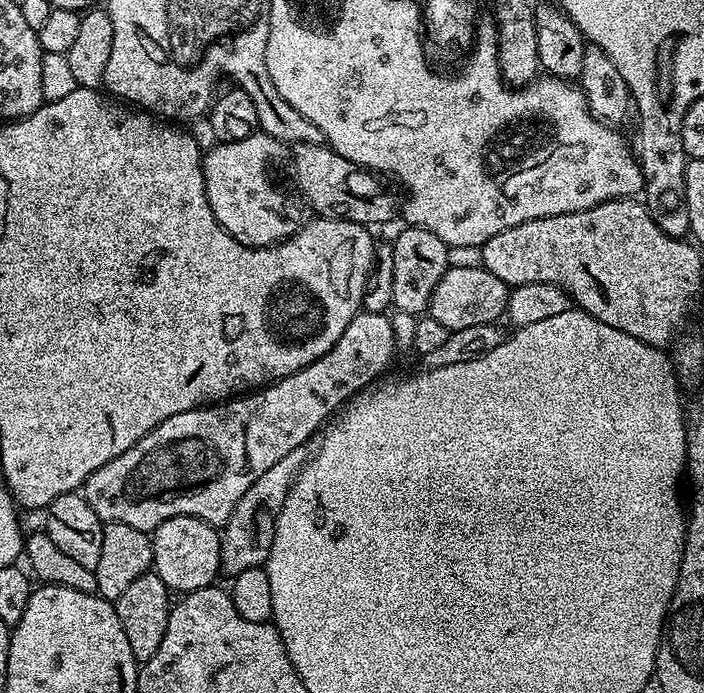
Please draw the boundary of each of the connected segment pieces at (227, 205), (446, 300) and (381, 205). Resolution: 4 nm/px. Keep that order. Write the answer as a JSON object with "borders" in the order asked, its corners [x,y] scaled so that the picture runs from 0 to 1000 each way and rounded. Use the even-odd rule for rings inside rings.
{"borders":[[[[365,188],[338,205],[310,205],[288,221],[290,273],[298,303],[304,303],[304,315],[344,355],[381,358],[413,343],[435,320],[433,290],[413,276],[402,277],[386,261],[381,241],[399,214],[396,202]]],[[[639,384],[634,395],[628,395],[622,413],[616,413],[607,455],[614,456],[616,465],[628,465],[638,479],[662,476],[662,470],[675,468],[702,468],[716,456],[723,420],[724,413],[713,407],[713,401],[702,401],[702,395],[685,384]]],[[[423,208],[413,215],[415,254],[420,258],[419,276],[443,300],[450,313],[463,317],[490,317],[518,326],[545,323],[557,310],[564,310],[565,289],[561,289],[527,247],[510,237],[486,228],[474,215],[459,208]]]]}

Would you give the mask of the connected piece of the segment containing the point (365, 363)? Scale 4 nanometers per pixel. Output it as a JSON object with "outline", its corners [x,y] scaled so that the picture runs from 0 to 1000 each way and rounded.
{"outline":[[[513,447],[497,465],[497,470],[491,470],[486,488],[480,488],[480,494],[474,494],[474,499],[457,517],[440,522],[440,528],[435,528],[411,543],[402,543],[401,547],[391,548],[389,553],[368,563],[359,563],[351,569],[341,569],[328,577],[308,580],[300,586],[264,592],[259,597],[247,597],[247,603],[236,603],[236,609],[230,609],[223,618],[213,620],[213,626],[207,626],[195,641],[185,644],[185,649],[168,655],[168,661],[151,667],[151,672],[134,678],[134,684],[126,687],[118,700],[116,714],[125,720],[128,730],[134,736],[134,742],[139,742],[142,750],[155,756],[190,759],[190,765],[202,765],[212,771],[230,753],[236,753],[236,747],[247,747],[249,745],[274,745],[303,759],[318,758],[327,747],[327,742],[332,742],[332,730],[338,730],[344,713],[349,713],[349,707],[355,707],[355,701],[361,701],[361,696],[366,696],[366,690],[372,690],[372,684],[378,684],[378,678],[384,678],[384,672],[389,672],[389,667],[395,667],[395,661],[406,661],[406,655],[412,655],[412,649],[439,639],[445,633],[442,629],[449,622],[453,625],[462,616],[463,608],[473,596],[487,590],[501,571],[518,564],[524,557],[533,556],[544,544],[540,541],[550,534],[551,524],[555,522],[557,512],[563,508],[563,496],[565,496],[565,486],[557,475],[558,463],[555,460],[550,462],[551,459],[544,450],[518,450]]]}

